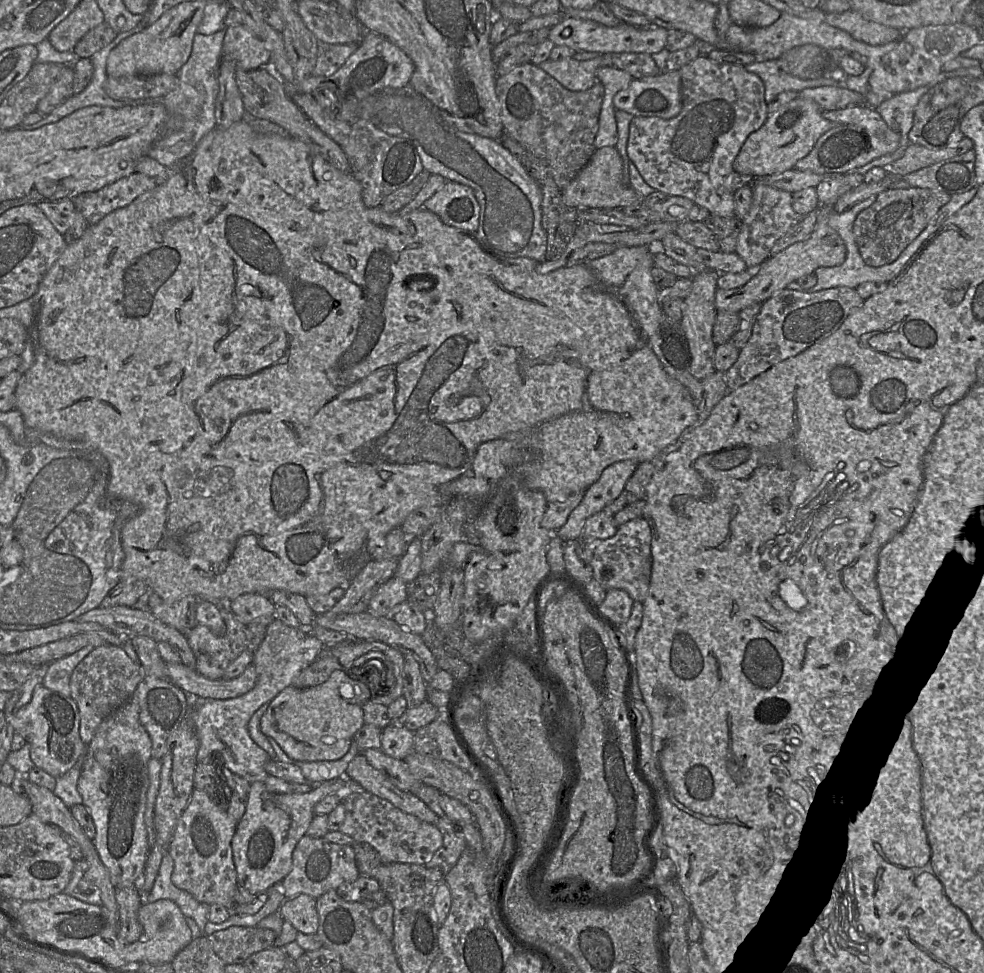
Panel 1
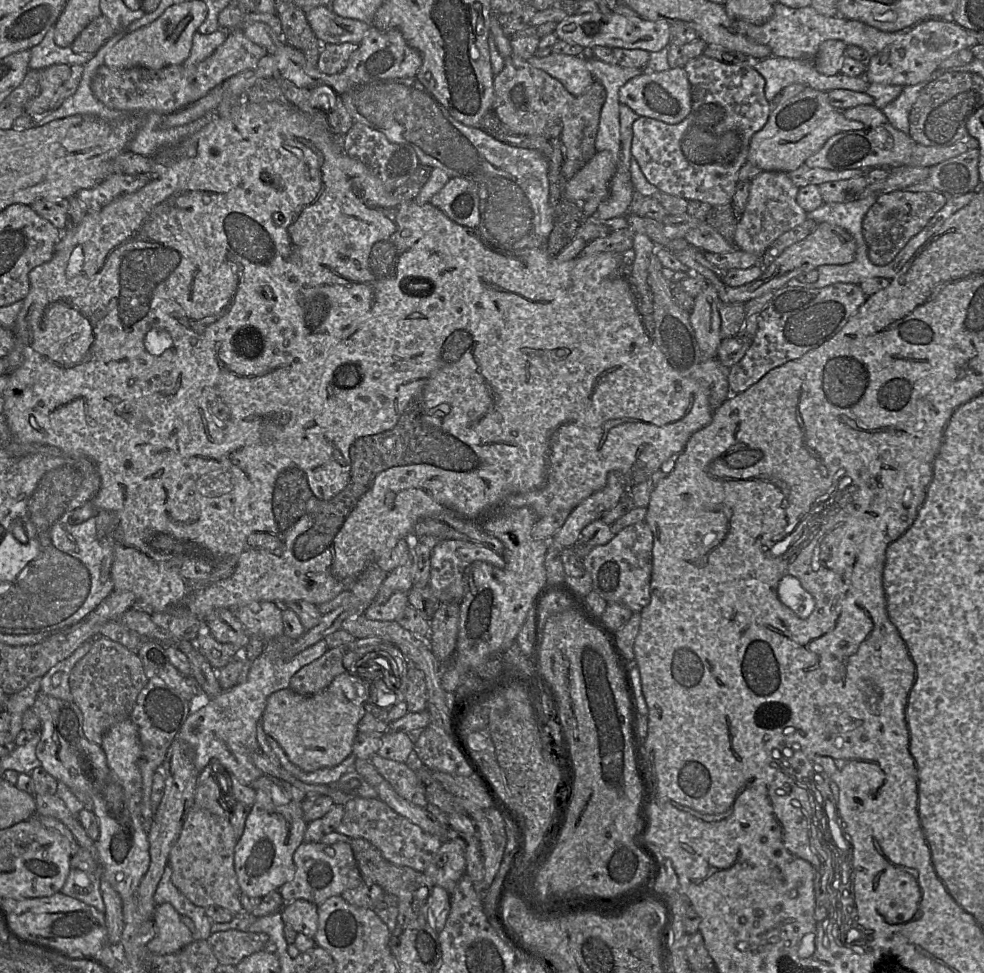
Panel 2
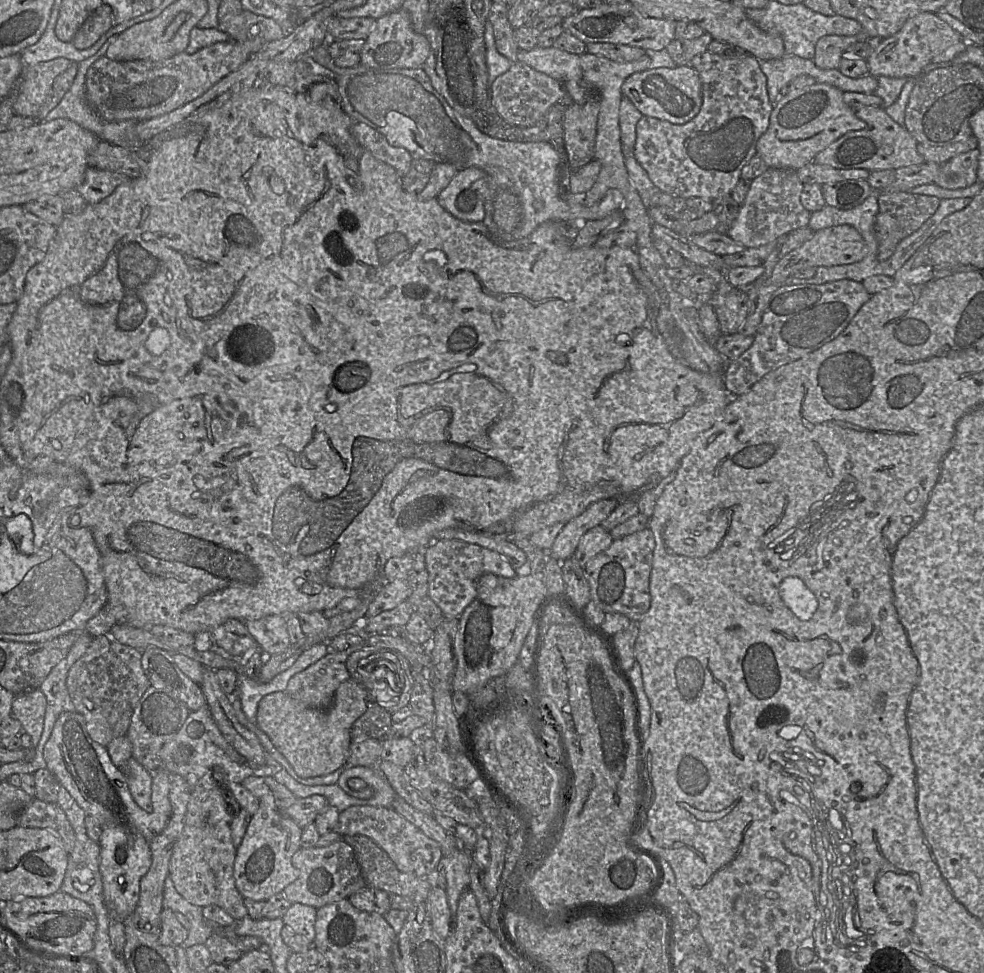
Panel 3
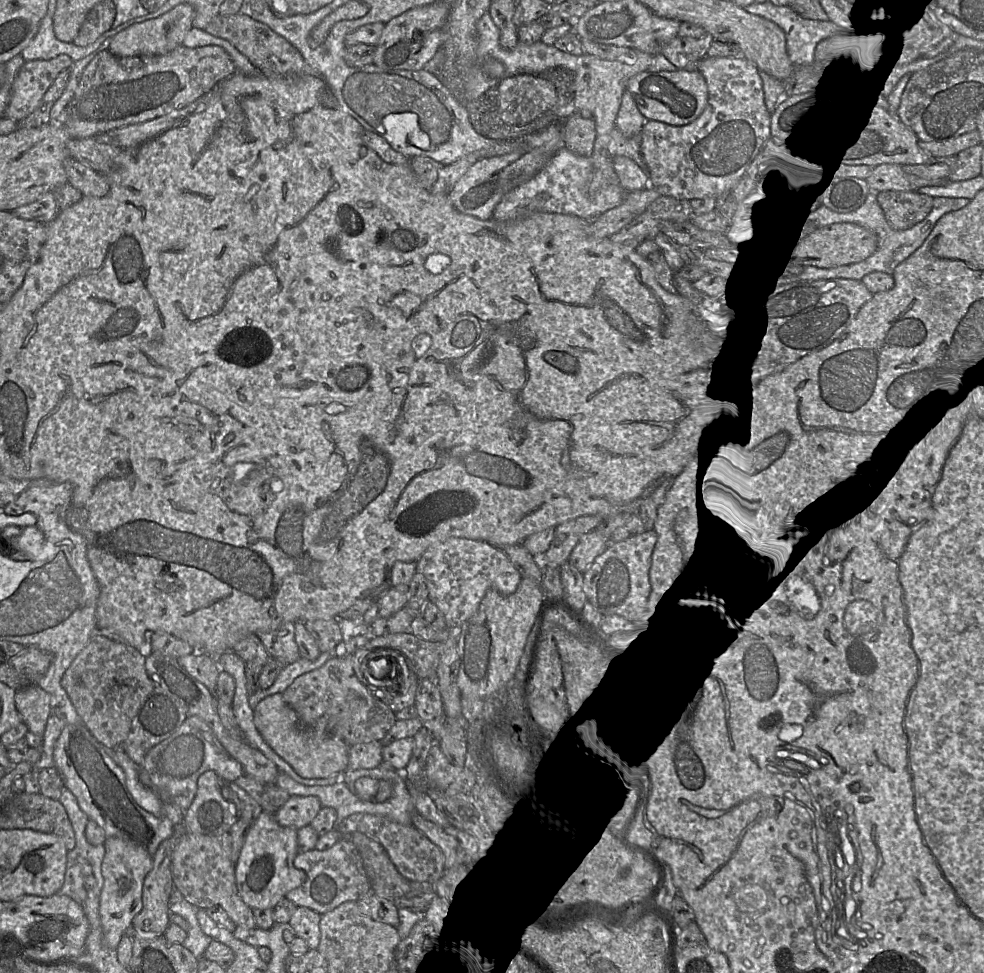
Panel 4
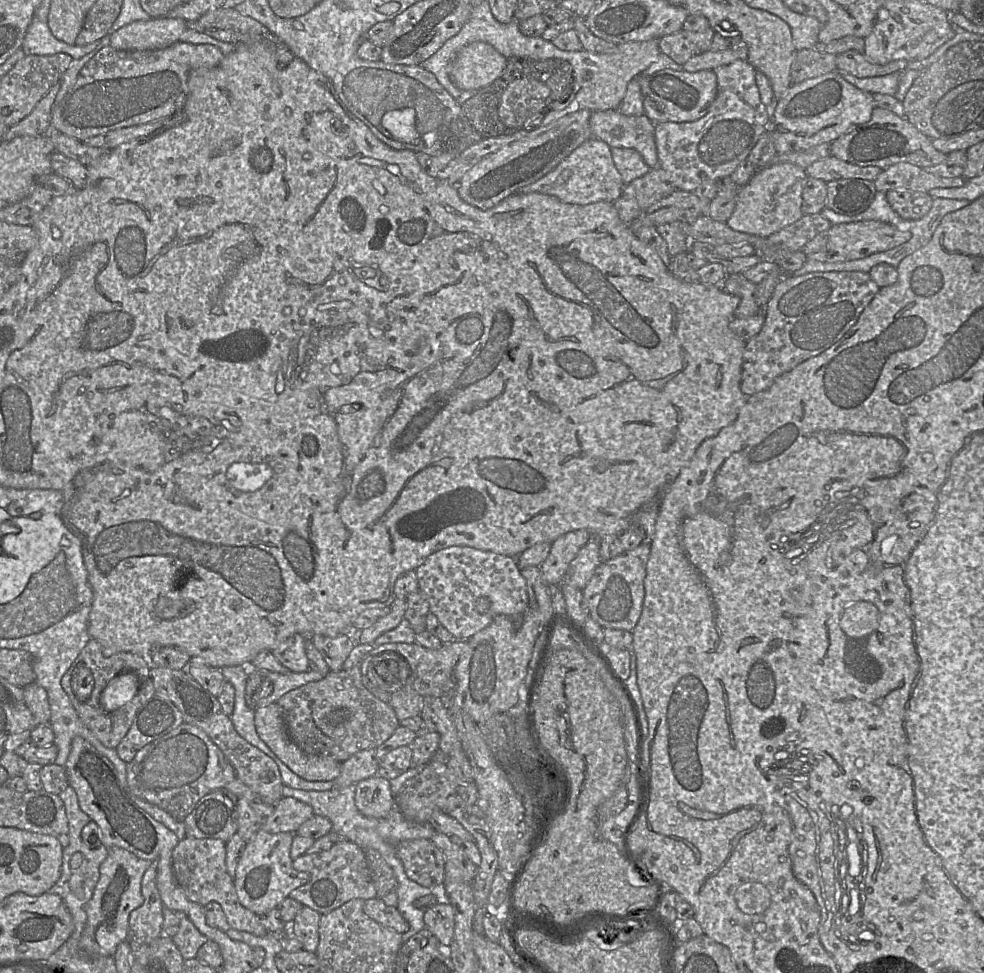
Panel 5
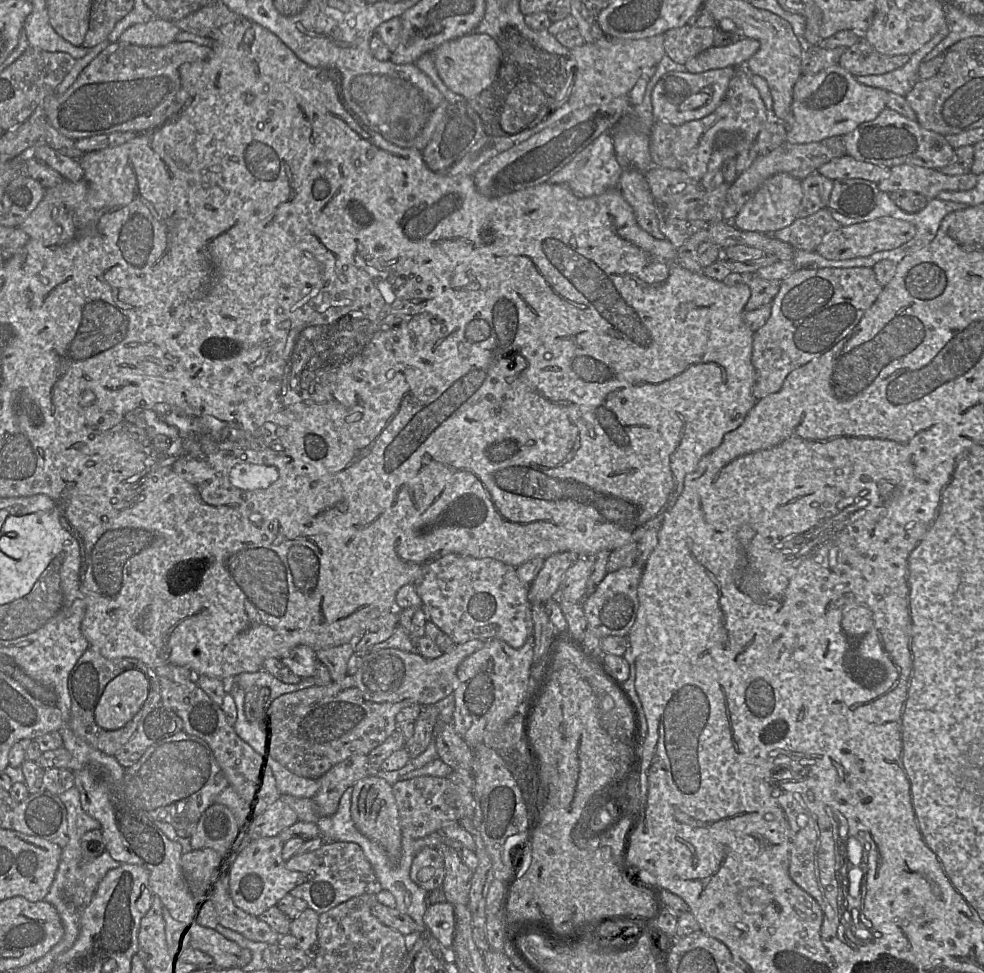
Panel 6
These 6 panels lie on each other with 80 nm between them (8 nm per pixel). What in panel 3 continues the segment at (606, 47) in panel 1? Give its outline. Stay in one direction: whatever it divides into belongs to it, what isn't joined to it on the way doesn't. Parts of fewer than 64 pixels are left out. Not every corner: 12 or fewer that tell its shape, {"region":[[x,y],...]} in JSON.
{"region":[[602,3],[563,19],[585,44],[665,49],[676,22],[632,3]]}

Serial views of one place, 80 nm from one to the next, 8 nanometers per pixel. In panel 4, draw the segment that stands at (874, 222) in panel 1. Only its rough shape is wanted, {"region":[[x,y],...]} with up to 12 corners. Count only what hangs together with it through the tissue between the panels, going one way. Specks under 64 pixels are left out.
{"region":[[883,191],[877,201],[888,224],[908,230],[931,212],[934,198]]}

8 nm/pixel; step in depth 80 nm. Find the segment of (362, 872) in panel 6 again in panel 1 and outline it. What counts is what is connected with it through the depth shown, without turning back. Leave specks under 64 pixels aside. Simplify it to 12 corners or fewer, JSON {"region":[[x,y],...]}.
{"region":[[304,835],[281,882],[317,899],[360,876],[352,846]]}

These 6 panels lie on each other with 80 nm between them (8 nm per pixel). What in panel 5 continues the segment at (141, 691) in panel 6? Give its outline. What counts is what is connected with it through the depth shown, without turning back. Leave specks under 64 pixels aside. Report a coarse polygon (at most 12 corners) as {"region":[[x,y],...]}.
{"region":[[121,673],[102,691],[100,705],[114,712],[138,689],[136,674]]}

